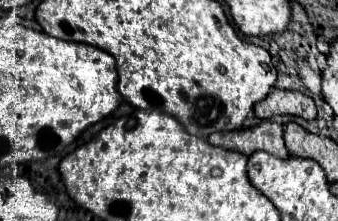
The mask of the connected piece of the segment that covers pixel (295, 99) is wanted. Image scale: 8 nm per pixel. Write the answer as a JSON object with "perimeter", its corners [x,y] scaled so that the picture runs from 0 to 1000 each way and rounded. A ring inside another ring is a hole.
{"perimeter":[[[811,394],[781,457],[751,475],[751,511],[769,538],[793,538],[805,520],[876,520],[893,538],[935,538],[929,448],[899,430],[893,412],[852,412]]]}

